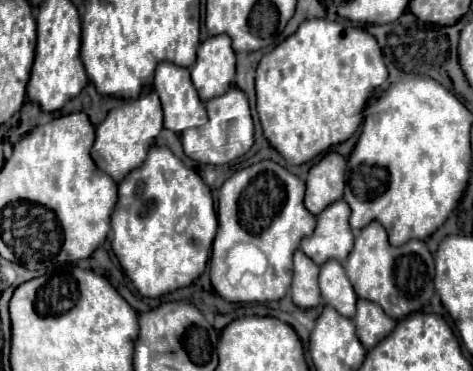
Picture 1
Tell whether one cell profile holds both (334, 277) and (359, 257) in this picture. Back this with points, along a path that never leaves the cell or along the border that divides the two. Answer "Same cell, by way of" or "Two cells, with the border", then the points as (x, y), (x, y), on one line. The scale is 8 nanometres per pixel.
Two cells, with the border (343, 262), (347, 278), (350, 280), (350, 283), (352, 284), (352, 287), (354, 288), (354, 291), (356, 292), (356, 295), (359, 298)

